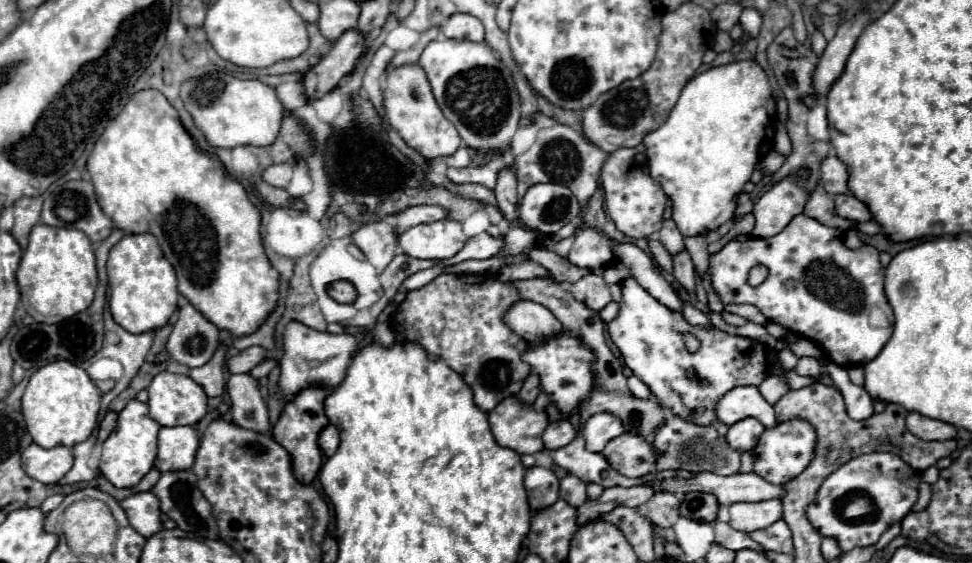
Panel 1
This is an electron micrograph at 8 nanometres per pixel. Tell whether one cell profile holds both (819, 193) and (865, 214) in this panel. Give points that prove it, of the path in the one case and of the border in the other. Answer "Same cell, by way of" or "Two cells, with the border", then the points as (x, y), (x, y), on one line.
Two cells, with the border (834, 196), (837, 215), (845, 219), (850, 219), (851, 221), (854, 221), (857, 224)

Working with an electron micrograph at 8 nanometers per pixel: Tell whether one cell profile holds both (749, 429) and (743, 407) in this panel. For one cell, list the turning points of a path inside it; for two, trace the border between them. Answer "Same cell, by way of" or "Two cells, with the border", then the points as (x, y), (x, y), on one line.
Two cells, with the border (729, 426), (737, 423), (737, 421), (752, 417), (758, 419), (766, 429)

